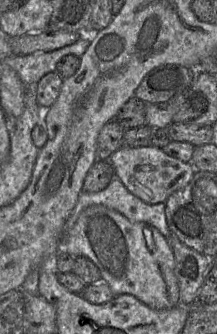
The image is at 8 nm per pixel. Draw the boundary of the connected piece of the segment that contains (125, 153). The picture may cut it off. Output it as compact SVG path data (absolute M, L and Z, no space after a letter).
M123 145L108 159L114 175L135 196L149 204L165 202L175 191L186 186L198 171L191 162L171 157L156 146L129 147Z

